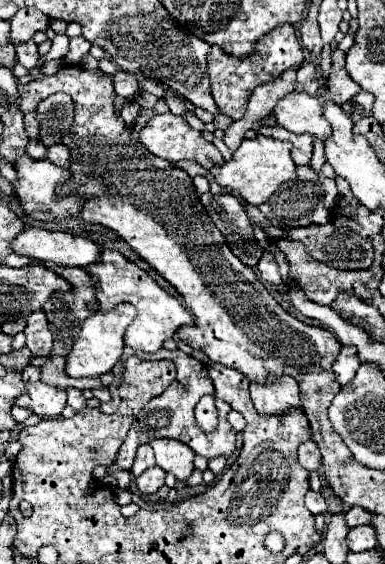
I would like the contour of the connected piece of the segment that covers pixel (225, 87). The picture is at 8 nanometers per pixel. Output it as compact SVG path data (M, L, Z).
M280 24L280 28L274 28L272 32L268 32L268 36L262 36L256 46L256 56L246 56L244 60L236 60L234 56L224 54L222 48L212 46L208 52L208 72L212 78L212 96L220 112L230 116L232 120L240 120L240 116L244 116L246 112L246 102L256 86L268 80L276 80L276 76L280 76L294 64L300 64L302 60L302 44L298 42L296 32L290 24Z

